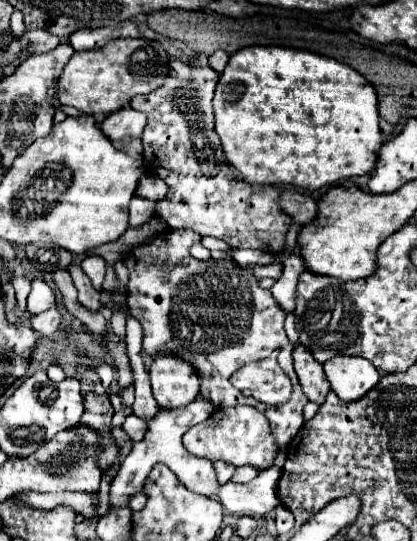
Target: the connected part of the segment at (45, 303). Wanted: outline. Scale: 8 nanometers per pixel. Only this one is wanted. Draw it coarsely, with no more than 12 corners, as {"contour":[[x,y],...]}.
{"contour":[[32,281],[28,309],[32,315],[56,305],[48,283]]}

